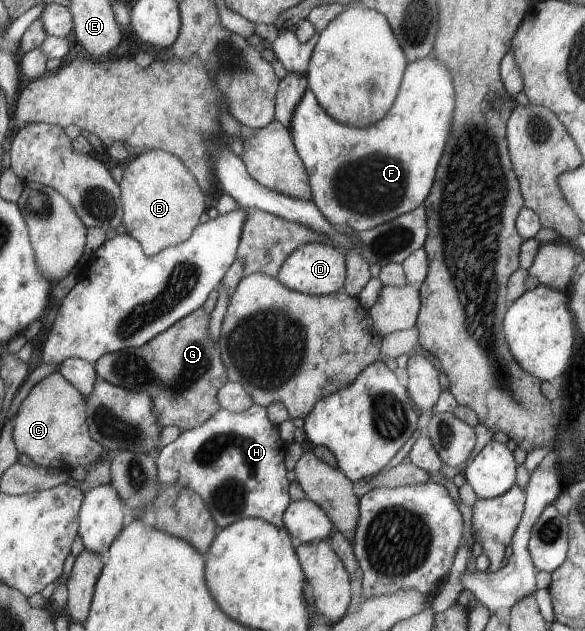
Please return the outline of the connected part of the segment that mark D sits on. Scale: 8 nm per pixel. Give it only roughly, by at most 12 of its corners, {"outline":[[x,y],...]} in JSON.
{"outline":[[308,243],[282,263],[290,290],[332,295],[347,264],[334,245]]}

